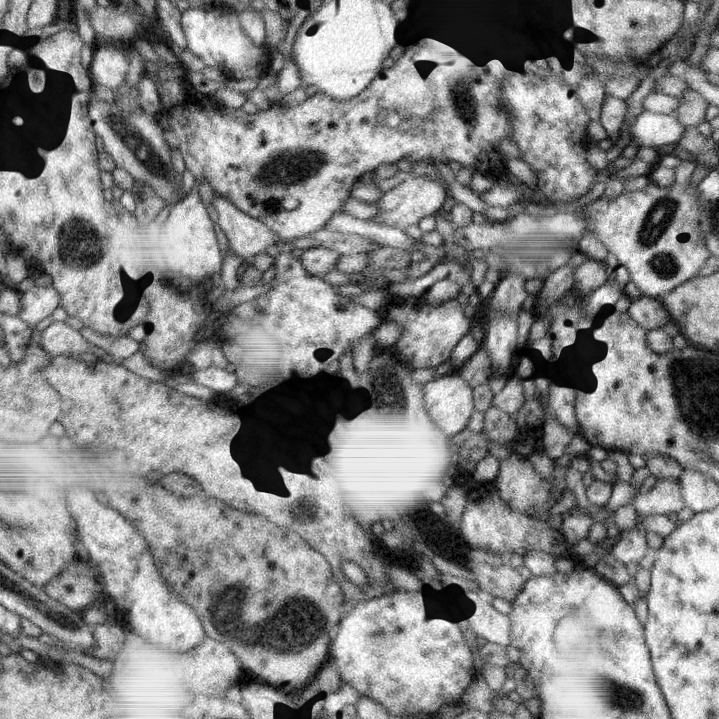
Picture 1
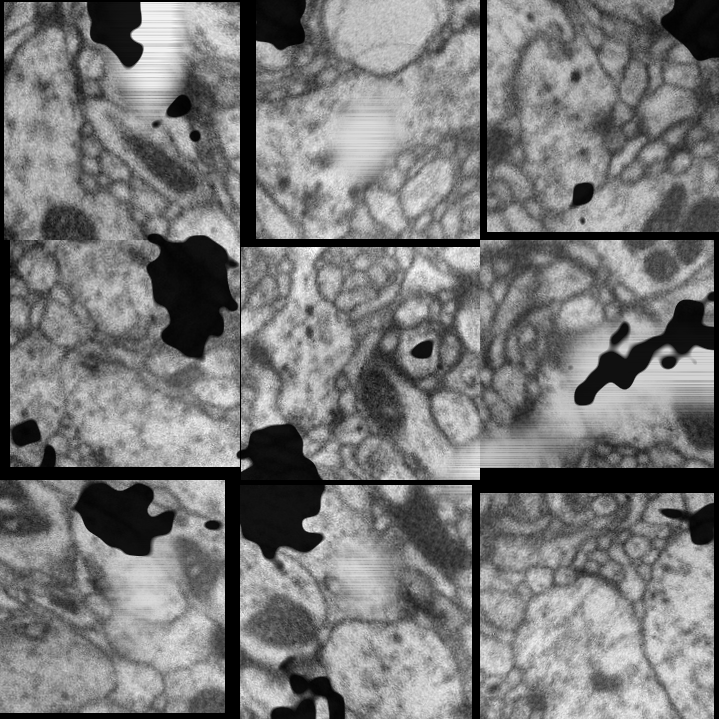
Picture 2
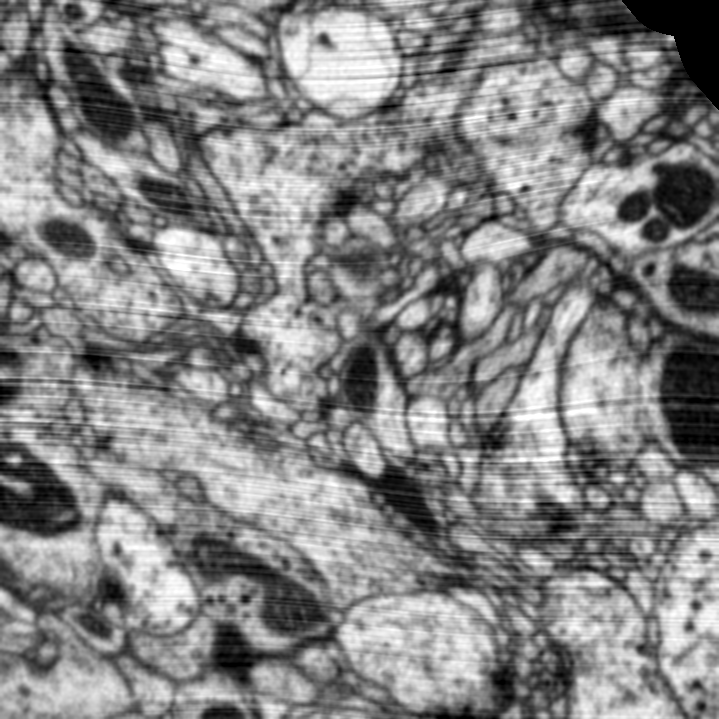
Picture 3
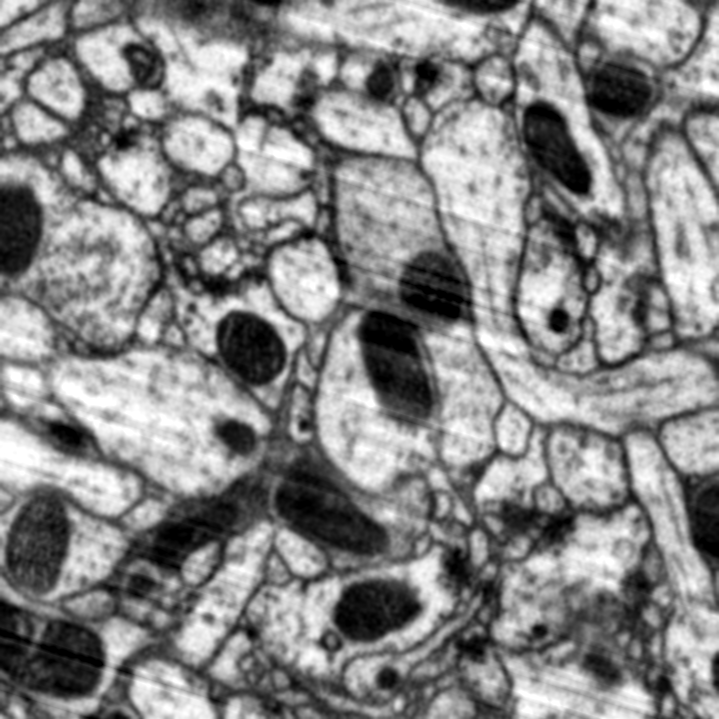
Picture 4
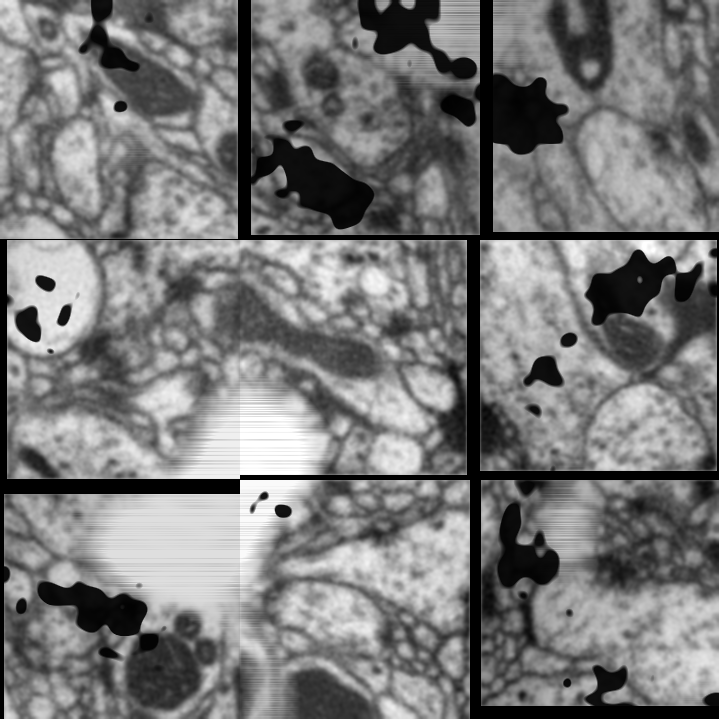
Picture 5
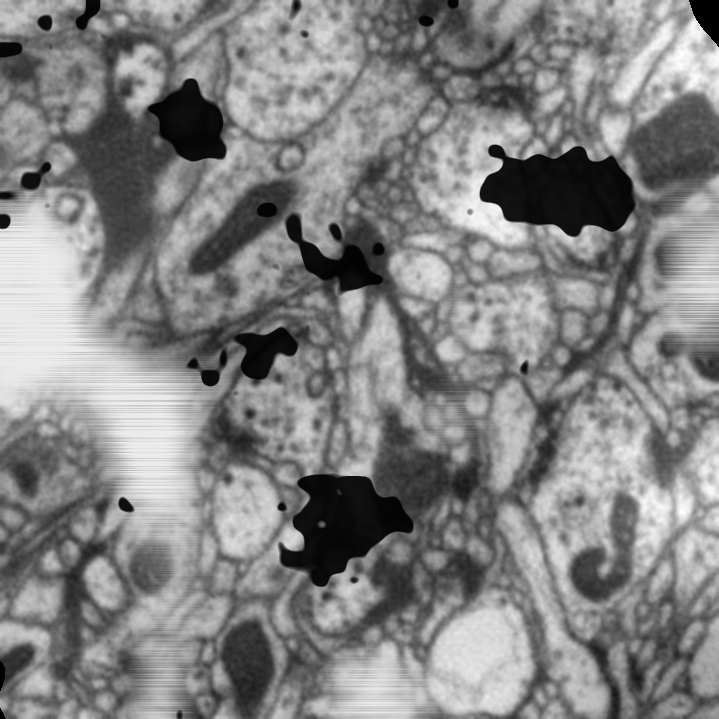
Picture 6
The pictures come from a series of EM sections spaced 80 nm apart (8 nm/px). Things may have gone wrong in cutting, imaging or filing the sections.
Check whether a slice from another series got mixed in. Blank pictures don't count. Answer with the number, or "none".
4

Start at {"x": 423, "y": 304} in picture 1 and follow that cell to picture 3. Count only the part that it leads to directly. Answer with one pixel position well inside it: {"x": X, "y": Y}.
{"x": 412, "y": 352}

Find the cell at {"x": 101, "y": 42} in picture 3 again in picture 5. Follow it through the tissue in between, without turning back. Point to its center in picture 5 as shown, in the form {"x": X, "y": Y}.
{"x": 63, "y": 83}

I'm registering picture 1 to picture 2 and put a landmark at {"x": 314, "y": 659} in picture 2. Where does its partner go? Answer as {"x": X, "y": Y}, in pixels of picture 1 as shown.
{"x": 323, "y": 654}

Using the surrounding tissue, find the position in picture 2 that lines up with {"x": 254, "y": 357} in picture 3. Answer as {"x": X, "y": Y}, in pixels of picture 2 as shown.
{"x": 257, "y": 374}

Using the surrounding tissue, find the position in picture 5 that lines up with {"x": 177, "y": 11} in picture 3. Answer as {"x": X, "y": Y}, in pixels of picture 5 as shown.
{"x": 23, "y": 119}

